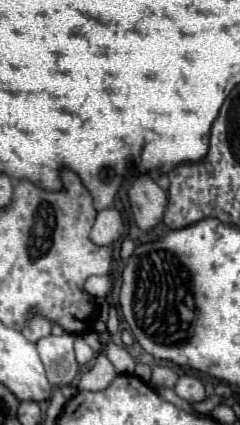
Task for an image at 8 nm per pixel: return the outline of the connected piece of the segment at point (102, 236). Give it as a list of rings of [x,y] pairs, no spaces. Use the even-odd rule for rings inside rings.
[[[110,207],[110,209],[104,209],[98,213],[98,219],[94,223],[90,239],[96,245],[110,245],[110,243],[118,241],[122,233],[124,233],[122,215],[114,207]]]

